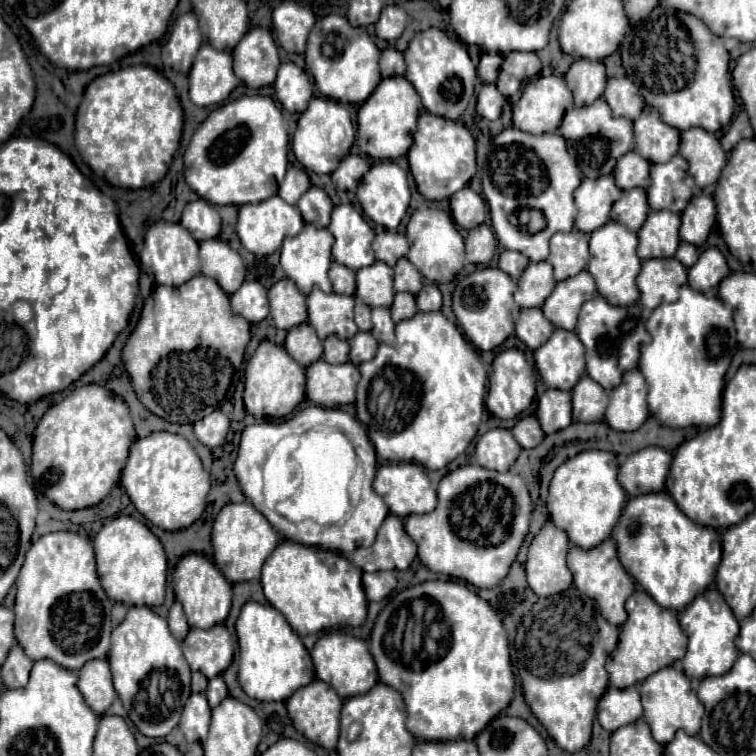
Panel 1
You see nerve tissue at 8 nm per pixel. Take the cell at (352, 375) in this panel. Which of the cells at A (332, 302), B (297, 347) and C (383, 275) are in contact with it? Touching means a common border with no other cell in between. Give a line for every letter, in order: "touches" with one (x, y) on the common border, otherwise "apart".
A: apart
B: touches (313, 361)
C: apart

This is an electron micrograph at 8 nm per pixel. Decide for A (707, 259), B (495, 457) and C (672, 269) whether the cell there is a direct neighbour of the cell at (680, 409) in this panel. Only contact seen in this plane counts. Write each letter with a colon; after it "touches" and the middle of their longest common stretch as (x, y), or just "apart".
A: touches (700, 291)
B: apart
C: touches (663, 303)

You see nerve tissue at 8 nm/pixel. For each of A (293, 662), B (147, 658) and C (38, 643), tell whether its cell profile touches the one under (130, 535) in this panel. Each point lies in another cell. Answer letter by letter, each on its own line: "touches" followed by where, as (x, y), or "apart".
A: apart
B: touches (139, 605)
C: touches (97, 573)

